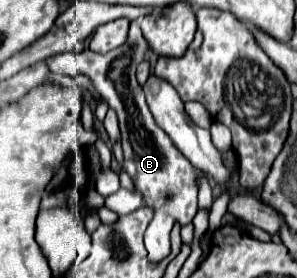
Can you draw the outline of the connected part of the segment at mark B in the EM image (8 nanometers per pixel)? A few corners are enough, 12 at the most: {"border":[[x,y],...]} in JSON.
{"border":[[132,21],[114,53],[48,57],[116,111],[124,161],[154,217],[148,259],[198,211],[206,173],[172,145],[136,81],[148,43]]}

